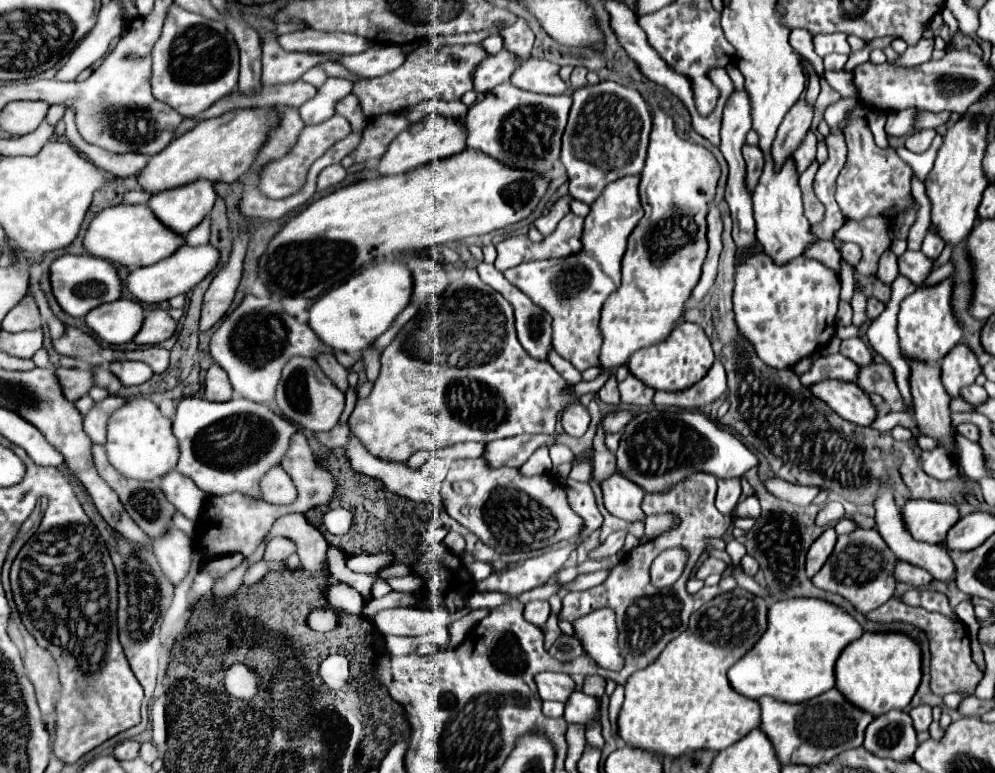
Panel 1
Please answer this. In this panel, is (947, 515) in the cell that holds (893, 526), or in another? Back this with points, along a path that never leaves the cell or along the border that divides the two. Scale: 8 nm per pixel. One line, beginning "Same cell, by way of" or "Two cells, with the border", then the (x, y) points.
Two cells, with the border (901, 507), (904, 526), (914, 540), (927, 542), (928, 544), (942, 544)

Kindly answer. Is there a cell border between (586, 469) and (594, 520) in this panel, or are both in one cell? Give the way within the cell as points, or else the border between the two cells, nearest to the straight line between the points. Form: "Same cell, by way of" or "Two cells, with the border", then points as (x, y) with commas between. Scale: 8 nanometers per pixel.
Two cells, with the border (568, 479), (583, 483), (590, 483)

